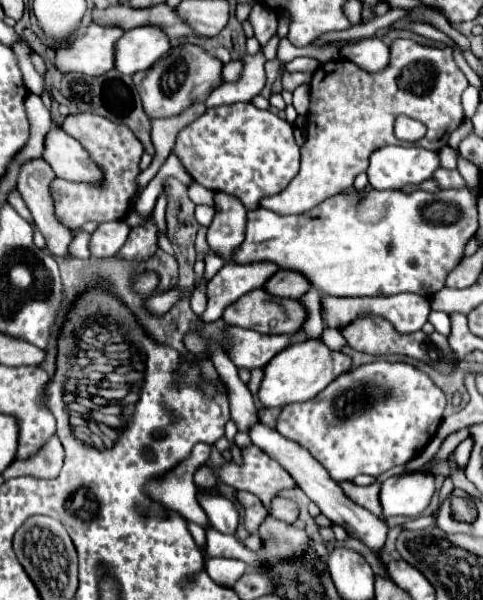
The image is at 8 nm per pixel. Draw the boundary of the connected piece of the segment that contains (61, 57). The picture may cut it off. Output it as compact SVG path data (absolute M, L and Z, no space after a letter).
M90 24L72 44L56 48L56 70L100 76L114 68L114 44L122 36L120 28Z

